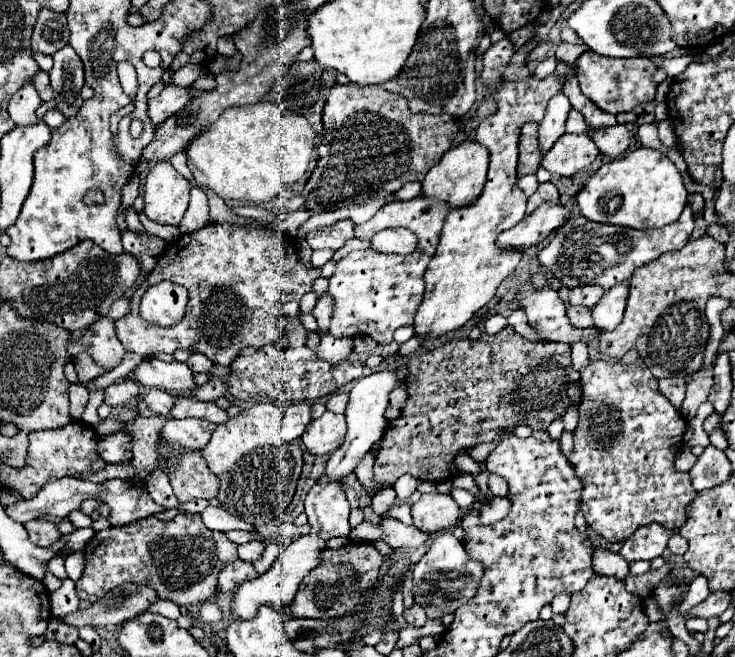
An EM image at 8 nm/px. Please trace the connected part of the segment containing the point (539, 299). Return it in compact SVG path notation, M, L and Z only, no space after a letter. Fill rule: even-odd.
M531 282L521 284L517 298L521 302L521 308L525 308L529 326L539 334L541 340L553 340L553 342L589 342L597 336L597 328L575 328L571 326L565 306L561 302L555 302L555 296L559 296L551 288L535 290Z

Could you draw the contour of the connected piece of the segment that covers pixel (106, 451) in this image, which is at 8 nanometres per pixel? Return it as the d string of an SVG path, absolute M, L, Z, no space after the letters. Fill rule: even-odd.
M117 432L117 434L103 436L97 444L97 452L105 462L121 464L131 460L131 456L127 454L127 446L129 446L129 436L123 432Z

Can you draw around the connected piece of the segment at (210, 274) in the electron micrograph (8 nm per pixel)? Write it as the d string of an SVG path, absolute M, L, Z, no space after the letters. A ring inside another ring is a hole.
M209 224L197 232L181 234L175 242L167 246L163 256L159 258L159 266L147 276L147 280L133 292L129 314L115 320L115 330L125 346L127 352L137 352L147 356L155 356L157 352L169 352L175 350L191 350L209 356L211 362L229 366L231 360L243 352L245 348L263 348L267 344L285 342L285 330L281 328L281 322L285 318L283 304L287 300L301 300L305 292L311 290L311 284L315 278L321 276L319 268L305 266L299 262L295 252L295 242L275 230L265 228L251 228L251 226L237 226L237 224ZM161 280L171 280L177 284L183 284L189 290L189 304L183 322L173 328L157 328L151 324L145 324L139 318L139 302L145 290Z

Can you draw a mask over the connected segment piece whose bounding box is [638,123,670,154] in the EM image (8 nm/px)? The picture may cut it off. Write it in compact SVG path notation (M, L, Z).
M644 123L640 125L638 128L638 136L642 146L659 150L663 154L670 150L670 148L664 146L660 141L656 123Z

